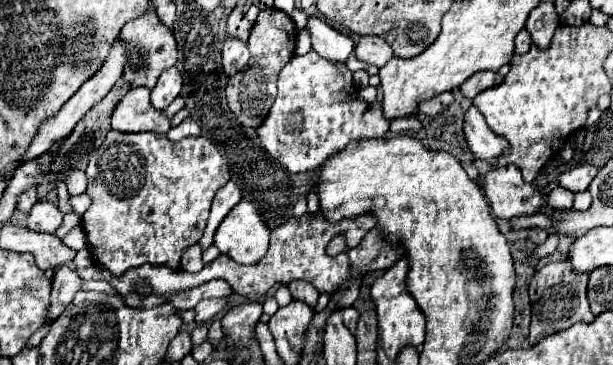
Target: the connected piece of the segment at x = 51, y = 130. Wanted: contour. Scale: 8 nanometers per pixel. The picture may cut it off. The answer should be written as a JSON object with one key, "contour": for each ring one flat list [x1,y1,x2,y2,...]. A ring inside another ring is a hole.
{"contour":[[116,38,116,40,112,42,110,56,108,56,106,62,102,64,100,72,96,72,90,80,86,80,86,82,80,86,80,90,68,100,68,104,64,104,64,108,60,108,60,112,58,112,56,116,52,116,52,120,46,120,44,124,40,124,40,132,36,132,36,138,32,138,32,144,30,144,28,152,26,152,24,156,20,156,20,164,24,164,24,162,28,162,28,160,34,160,34,158,42,156,44,152,48,152,48,150,54,146,54,142,64,140,66,136,70,136,72,130,76,128,76,124,86,116,86,112,88,112,96,102,100,102,100,100,112,90,112,86,116,84,116,80,122,76,124,64,126,64,126,52,124,52,124,46,120,44,120,40]]}

